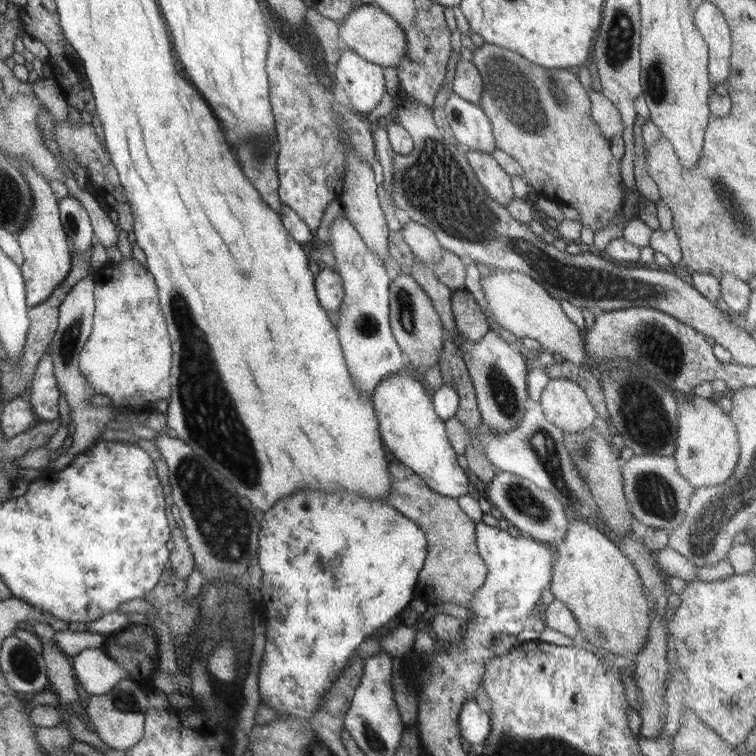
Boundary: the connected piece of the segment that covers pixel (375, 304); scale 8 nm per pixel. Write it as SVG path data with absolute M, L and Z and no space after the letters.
M345 216L330 225L329 233L328 246L333 248L336 257L334 271L344 286L340 318L335 327L356 390L373 402L374 388L378 388L384 377L409 370L390 327L390 276L380 258L372 253Z

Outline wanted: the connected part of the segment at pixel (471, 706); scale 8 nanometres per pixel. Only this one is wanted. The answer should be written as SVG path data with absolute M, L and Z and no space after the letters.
M474 700L466 701L463 704L459 716L459 729L462 738L472 746L484 744L490 734L491 718L488 712L480 708Z

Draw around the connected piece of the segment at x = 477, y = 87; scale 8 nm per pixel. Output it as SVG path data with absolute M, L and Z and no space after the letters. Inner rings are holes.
M460 59L455 65L453 91L472 104L481 103L483 78L473 61Z

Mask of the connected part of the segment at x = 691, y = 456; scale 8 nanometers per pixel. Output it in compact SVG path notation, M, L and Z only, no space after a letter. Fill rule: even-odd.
M691 396L688 402L684 403L683 410L679 410L679 429L676 442L677 447L673 457L675 458L678 470L696 489L721 485L735 471L736 463L740 456L736 427L729 415L724 413L722 407L716 404L716 398L704 399Z

